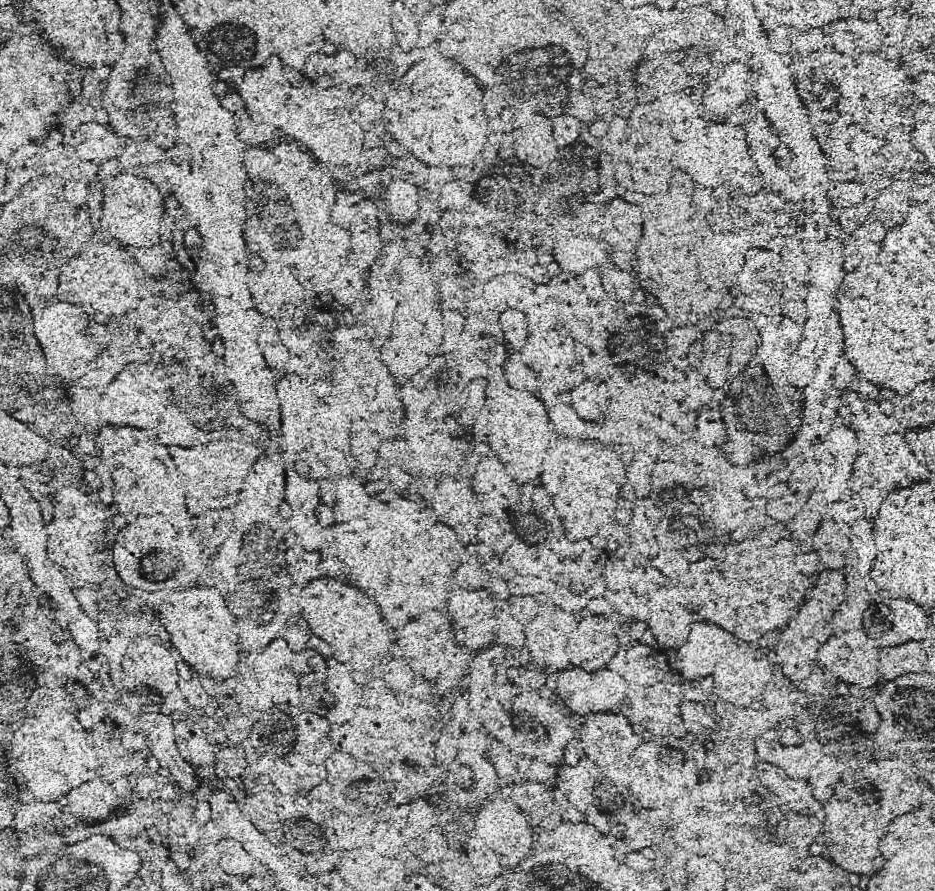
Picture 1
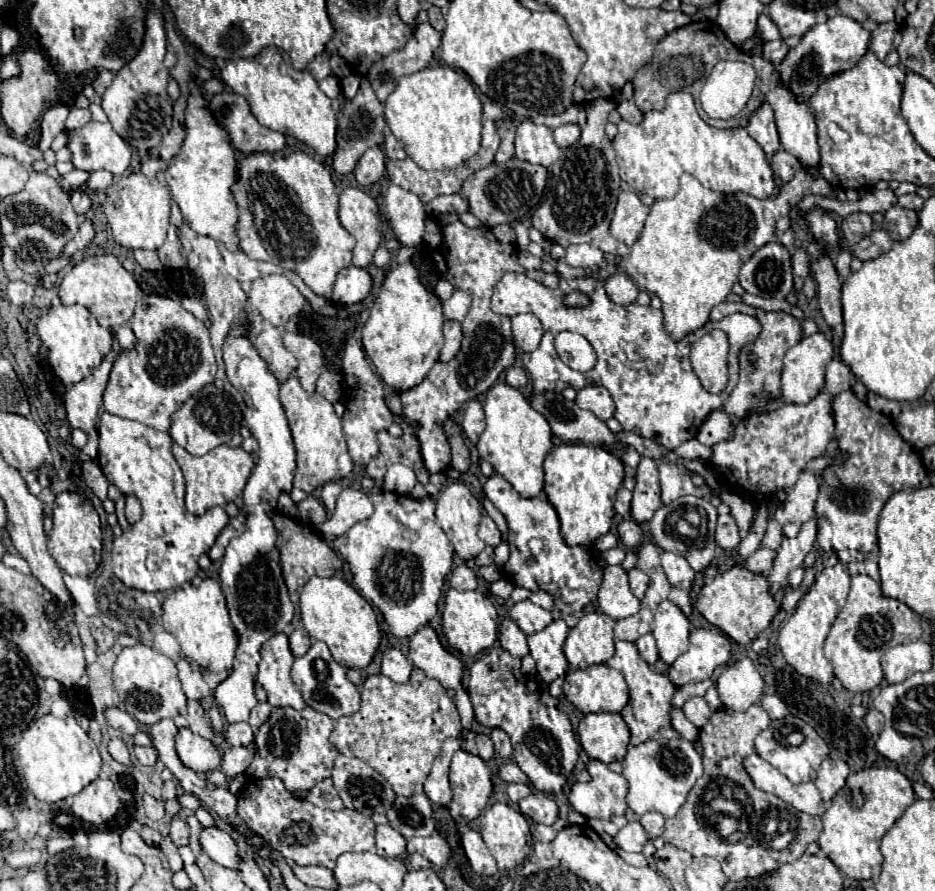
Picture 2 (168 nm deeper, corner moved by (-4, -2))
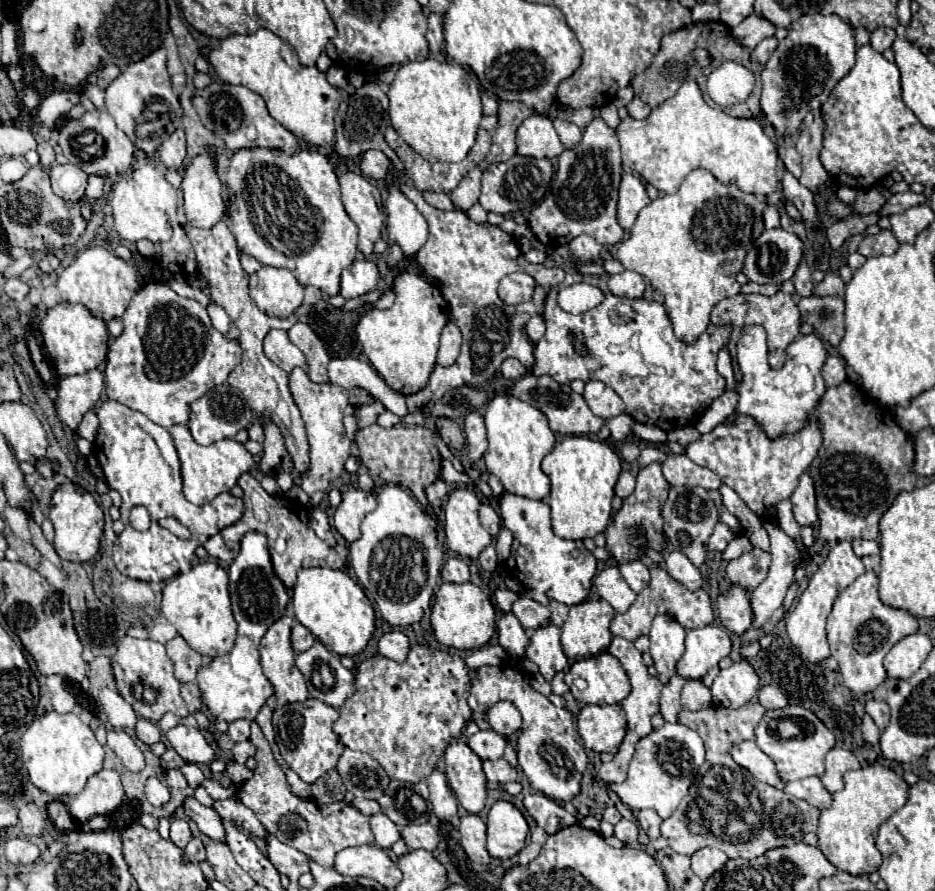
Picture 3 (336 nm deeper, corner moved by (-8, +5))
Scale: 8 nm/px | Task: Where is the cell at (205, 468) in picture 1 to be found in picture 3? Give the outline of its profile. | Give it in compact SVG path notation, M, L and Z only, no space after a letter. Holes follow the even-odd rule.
M173 426L169 432L175 440L175 448L177 448L179 460L181 460L183 494L191 504L197 504L197 506L207 504L215 496L219 496L223 492L229 492L237 484L239 476L245 474L255 462L255 456L249 454L241 442L219 440L217 444L211 444L211 446L199 446L193 440L187 426Z

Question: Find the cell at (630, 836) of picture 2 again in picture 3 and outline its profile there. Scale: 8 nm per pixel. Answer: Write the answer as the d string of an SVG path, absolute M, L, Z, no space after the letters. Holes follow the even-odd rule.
M621 818L621 822L615 826L615 836L625 844L635 844L639 838L639 828L635 822Z

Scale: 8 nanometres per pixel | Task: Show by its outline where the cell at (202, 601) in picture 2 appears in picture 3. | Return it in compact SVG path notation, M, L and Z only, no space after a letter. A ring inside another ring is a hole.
M201 562L189 572L169 580L163 588L161 610L165 618L177 628L179 636L183 636L185 642L199 654L217 658L231 652L237 638L237 622L231 612L227 572L221 566L213 562Z

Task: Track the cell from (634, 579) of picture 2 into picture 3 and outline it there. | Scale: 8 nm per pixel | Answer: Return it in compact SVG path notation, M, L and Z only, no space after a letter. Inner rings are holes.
M631 560L627 564L621 564L619 570L633 592L641 592L649 584L649 568L641 560Z

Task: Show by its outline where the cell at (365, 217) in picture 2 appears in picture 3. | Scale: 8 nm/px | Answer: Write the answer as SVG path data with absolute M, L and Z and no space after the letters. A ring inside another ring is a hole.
M347 172L339 178L343 206L349 218L359 228L359 244L357 248L365 254L373 254L373 244L381 238L383 230L383 212L381 212L381 196L379 190L363 176Z

